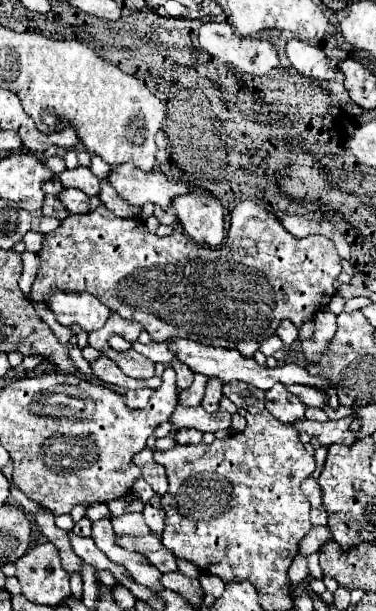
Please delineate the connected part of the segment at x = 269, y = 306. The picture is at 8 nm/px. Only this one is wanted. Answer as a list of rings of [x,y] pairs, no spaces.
[[[240,202],[240,224],[238,252],[232,252],[228,246],[212,250],[192,244],[182,228],[176,228],[172,236],[156,236],[148,232],[142,220],[118,218],[106,206],[92,210],[88,216],[70,214],[54,232],[42,238],[42,250],[38,252],[40,270],[30,298],[44,302],[50,288],[88,292],[122,318],[138,320],[154,342],[188,338],[206,346],[236,348],[242,356],[252,358],[260,342],[276,332],[282,318],[290,318],[300,328],[318,308],[330,302],[334,294],[332,282],[342,272],[342,266],[332,240],[326,236],[308,236],[302,240],[290,236],[280,220],[258,202]]]

